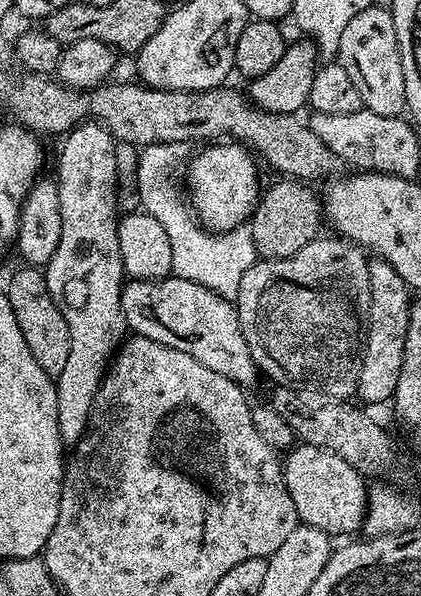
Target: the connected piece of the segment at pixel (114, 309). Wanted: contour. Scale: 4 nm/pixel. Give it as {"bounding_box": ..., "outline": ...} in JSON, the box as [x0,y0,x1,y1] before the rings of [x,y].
{"bounding_box":[45,121,128,448],"outline":[[[94,121],[78,123],[72,131],[62,136],[59,147],[59,204],[61,205],[61,241],[57,241],[57,253],[45,268],[49,293],[69,325],[69,357],[65,369],[55,380],[57,393],[57,429],[64,448],[74,448],[87,434],[91,422],[91,410],[103,377],[119,350],[128,330],[121,309],[121,293],[125,276],[121,265],[121,249],[117,245],[117,229],[120,216],[115,215],[115,182],[119,179],[119,159],[115,156],[117,141],[101,124]]]}

